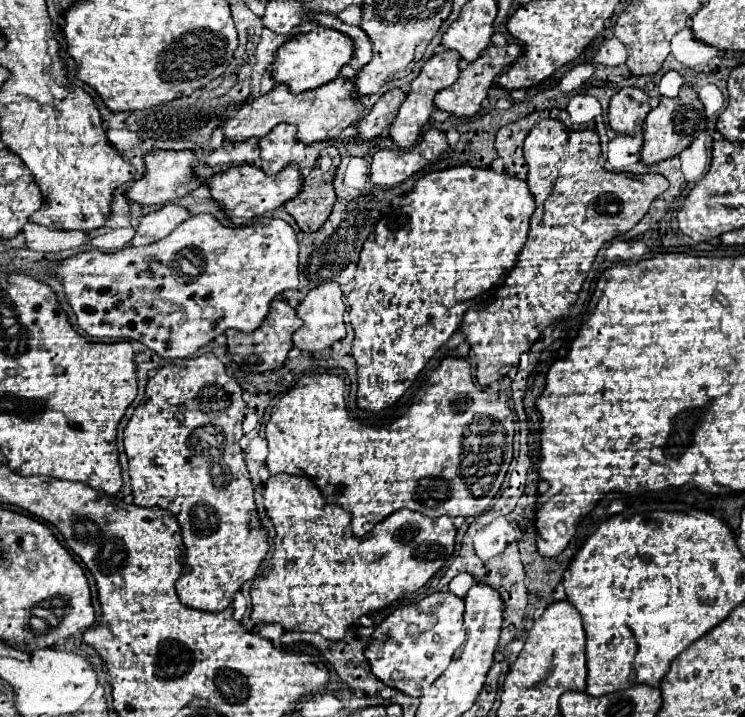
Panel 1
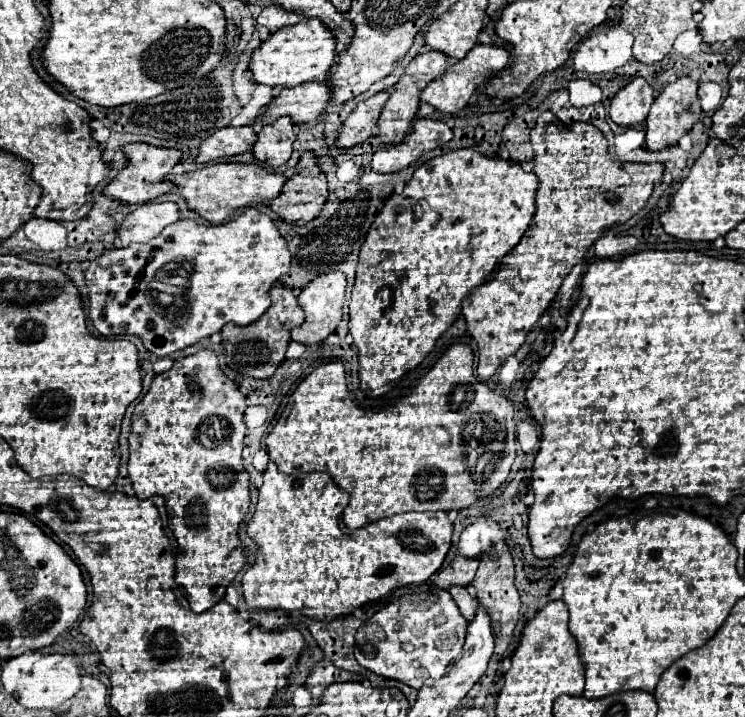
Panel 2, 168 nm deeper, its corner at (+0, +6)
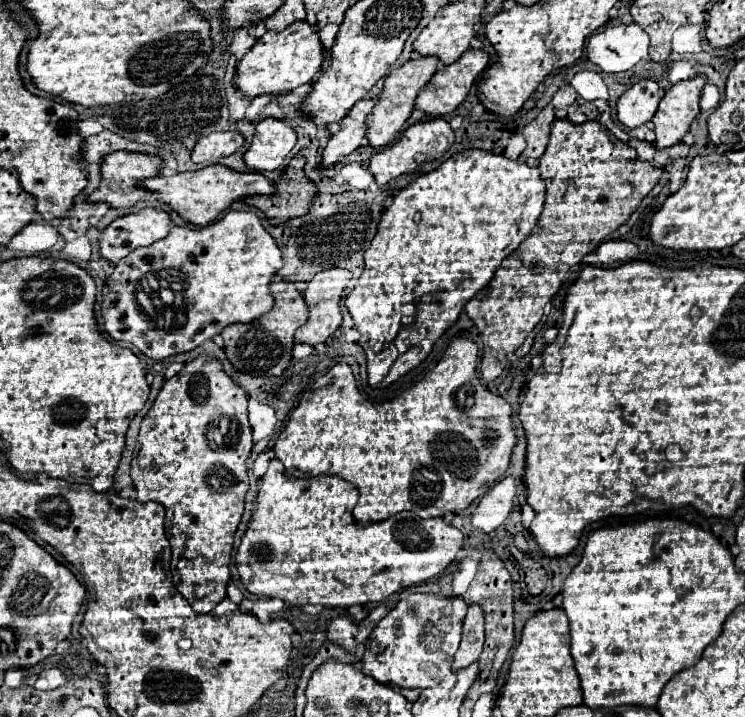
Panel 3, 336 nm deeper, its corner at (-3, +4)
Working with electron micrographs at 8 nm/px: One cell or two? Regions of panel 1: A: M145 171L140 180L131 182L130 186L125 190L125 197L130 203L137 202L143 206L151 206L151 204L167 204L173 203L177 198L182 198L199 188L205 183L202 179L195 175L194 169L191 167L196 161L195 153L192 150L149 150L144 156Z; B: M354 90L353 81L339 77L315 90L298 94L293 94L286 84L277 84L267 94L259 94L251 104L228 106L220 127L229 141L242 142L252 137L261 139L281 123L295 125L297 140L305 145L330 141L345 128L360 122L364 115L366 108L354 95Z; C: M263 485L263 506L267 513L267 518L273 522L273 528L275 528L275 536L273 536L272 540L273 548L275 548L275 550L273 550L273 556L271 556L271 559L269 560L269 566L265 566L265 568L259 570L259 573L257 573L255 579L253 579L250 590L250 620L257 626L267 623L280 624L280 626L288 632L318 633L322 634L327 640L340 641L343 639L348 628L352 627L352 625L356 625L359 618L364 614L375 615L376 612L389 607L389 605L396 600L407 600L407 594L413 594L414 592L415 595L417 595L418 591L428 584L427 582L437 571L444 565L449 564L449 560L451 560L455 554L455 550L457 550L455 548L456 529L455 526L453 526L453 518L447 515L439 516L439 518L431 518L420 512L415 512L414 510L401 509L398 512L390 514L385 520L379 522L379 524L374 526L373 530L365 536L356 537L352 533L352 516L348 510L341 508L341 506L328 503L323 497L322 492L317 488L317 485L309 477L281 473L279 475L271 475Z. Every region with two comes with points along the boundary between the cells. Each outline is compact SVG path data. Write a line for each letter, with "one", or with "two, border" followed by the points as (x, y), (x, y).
A: one
B: one
C: one

